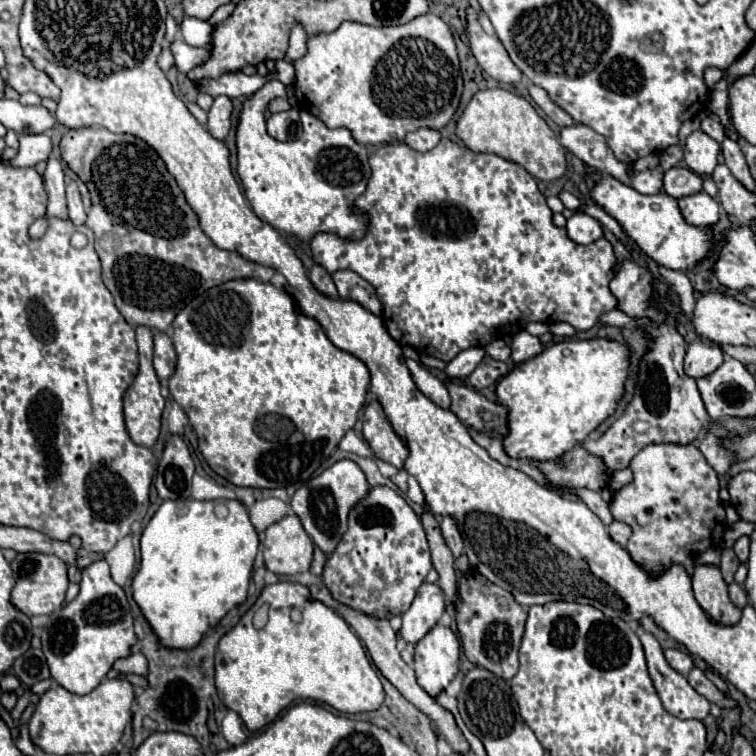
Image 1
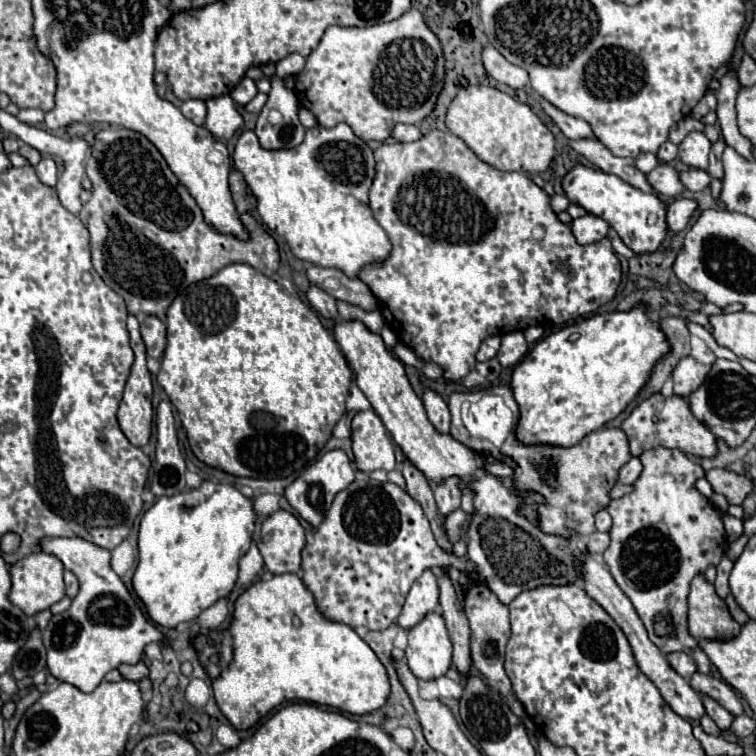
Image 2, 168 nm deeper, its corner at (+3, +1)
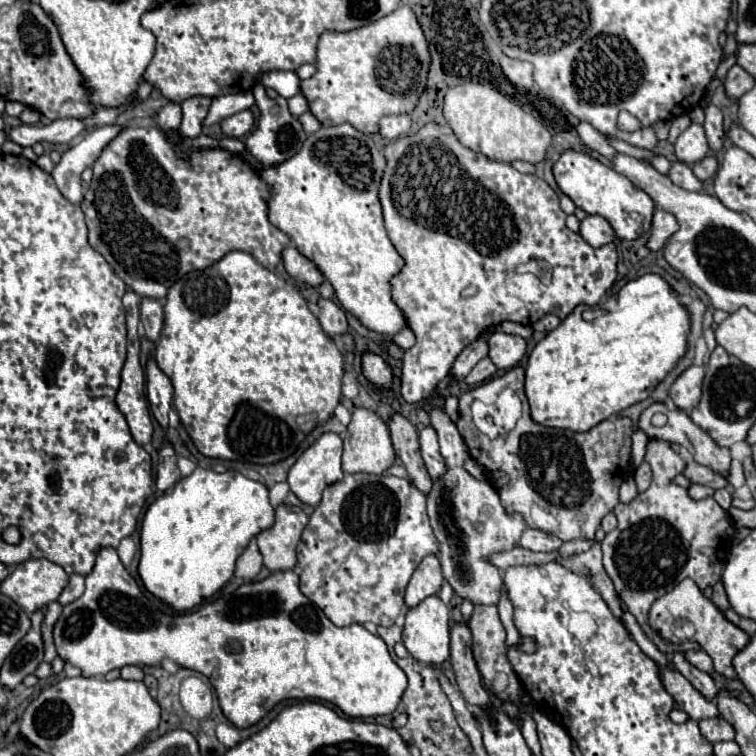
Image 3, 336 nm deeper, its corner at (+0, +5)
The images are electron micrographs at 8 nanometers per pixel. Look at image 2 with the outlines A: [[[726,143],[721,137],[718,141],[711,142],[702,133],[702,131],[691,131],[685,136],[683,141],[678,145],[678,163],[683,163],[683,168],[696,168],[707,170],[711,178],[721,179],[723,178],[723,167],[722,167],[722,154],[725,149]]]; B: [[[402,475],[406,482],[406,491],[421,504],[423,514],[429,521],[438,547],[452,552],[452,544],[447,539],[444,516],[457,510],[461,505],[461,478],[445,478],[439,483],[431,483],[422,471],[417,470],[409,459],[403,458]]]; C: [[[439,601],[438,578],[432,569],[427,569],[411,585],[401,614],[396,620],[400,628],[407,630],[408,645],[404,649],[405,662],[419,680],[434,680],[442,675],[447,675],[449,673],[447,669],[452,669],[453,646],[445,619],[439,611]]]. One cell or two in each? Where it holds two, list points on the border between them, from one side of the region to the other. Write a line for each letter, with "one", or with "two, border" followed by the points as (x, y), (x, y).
A: two, border (712, 142), (707, 156), (707, 169)
B: two, border (432, 483), (433, 498), (437, 509), (443, 516)
C: two, border (438, 611), (431, 610), (427, 612), (407, 630)

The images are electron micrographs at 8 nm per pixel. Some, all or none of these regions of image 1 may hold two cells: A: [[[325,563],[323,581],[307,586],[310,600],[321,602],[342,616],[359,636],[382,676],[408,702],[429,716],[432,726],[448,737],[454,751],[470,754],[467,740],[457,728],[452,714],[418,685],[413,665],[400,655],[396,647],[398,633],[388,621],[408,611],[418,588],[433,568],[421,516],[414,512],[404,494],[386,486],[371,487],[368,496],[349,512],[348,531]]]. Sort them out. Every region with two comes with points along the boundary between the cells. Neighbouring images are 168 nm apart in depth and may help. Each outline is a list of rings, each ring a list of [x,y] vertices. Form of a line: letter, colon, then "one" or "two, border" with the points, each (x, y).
A: two, border (323, 581), (328, 590), (342, 603), (355, 609), (360, 609), (370, 615), (388, 619)

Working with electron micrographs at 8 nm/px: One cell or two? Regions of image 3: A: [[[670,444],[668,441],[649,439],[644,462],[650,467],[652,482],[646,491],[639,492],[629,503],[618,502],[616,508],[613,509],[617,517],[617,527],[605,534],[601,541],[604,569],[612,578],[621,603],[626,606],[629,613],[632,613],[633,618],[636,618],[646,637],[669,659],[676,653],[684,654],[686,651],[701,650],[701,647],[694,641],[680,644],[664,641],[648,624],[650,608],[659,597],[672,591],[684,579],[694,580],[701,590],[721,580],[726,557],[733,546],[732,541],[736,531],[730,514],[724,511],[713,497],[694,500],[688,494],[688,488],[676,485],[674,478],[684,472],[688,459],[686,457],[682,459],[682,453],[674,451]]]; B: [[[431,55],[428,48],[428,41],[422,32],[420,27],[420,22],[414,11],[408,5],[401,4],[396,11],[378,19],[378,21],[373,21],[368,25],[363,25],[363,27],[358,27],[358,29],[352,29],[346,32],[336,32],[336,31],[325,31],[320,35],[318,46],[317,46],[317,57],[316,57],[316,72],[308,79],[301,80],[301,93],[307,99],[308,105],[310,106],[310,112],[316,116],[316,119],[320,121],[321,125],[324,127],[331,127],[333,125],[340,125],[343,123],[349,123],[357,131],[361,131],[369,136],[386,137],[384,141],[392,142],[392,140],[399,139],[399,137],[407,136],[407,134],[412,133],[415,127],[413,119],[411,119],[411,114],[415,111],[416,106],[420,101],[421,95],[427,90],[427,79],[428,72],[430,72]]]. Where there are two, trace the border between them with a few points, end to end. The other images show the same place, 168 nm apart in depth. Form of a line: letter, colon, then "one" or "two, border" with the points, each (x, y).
A: one
B: two, border (409, 115), (403, 113), (384, 116), (379, 121), (378, 135)

